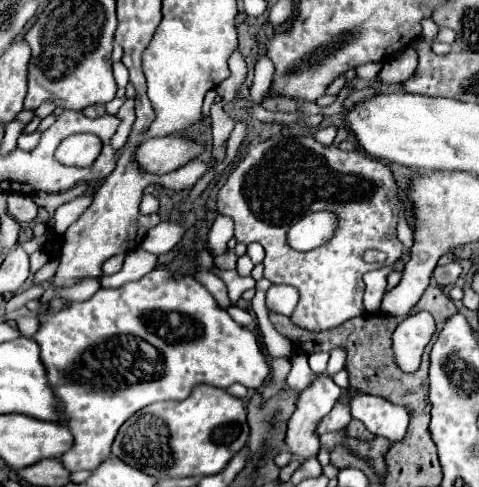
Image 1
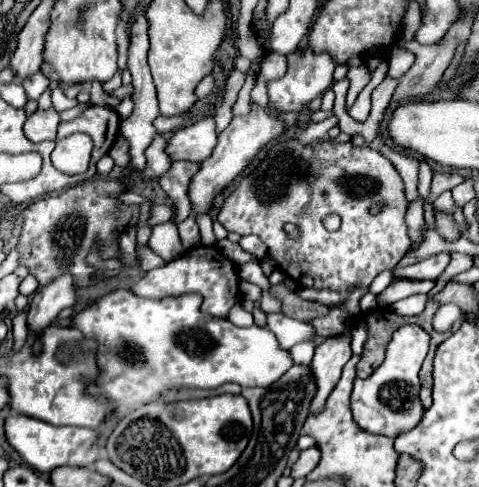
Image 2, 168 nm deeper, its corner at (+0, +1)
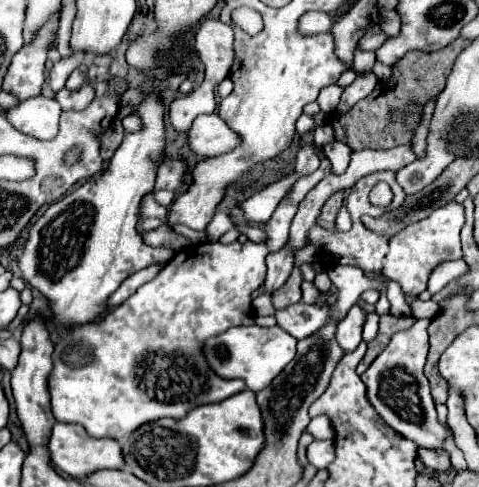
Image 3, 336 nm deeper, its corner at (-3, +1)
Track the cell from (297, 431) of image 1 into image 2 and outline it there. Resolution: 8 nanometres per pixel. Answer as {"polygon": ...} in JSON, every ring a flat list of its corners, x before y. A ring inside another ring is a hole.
{"polygon":[[338,335,338,337,326,337,318,347,316,355,312,359,312,371,318,383,318,393,312,401,310,413,316,413,316,409,324,407,324,397,334,389,336,381,340,379,344,363,352,357,350,349,350,337]]}

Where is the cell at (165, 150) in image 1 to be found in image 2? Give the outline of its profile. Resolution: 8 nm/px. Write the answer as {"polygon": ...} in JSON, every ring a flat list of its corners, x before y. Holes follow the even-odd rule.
{"polygon":[[206,115,194,121,192,125,178,129,168,143,166,153,172,157,172,161,186,159,200,163,212,155,214,147,216,147,216,123,212,115]]}

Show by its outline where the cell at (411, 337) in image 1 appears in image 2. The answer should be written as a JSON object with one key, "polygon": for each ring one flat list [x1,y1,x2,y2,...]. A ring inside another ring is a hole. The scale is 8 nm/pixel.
{"polygon":[[418,325,400,327,398,331,394,331,392,341,386,347,386,357,382,365,370,377,354,381,350,407,356,423,362,429,394,439,400,433,412,431,422,421,424,407,418,397,420,391,418,371,428,353,428,343,430,335,422,327]]}

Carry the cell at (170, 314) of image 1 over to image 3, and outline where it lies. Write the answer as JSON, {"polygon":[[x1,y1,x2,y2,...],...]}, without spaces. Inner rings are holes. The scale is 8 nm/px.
{"polygon":[[231,327,227,333,221,333,203,343,203,357,207,365,223,379,243,379,247,389,261,391,265,389,283,369,295,359,297,339,285,333,281,327]]}

